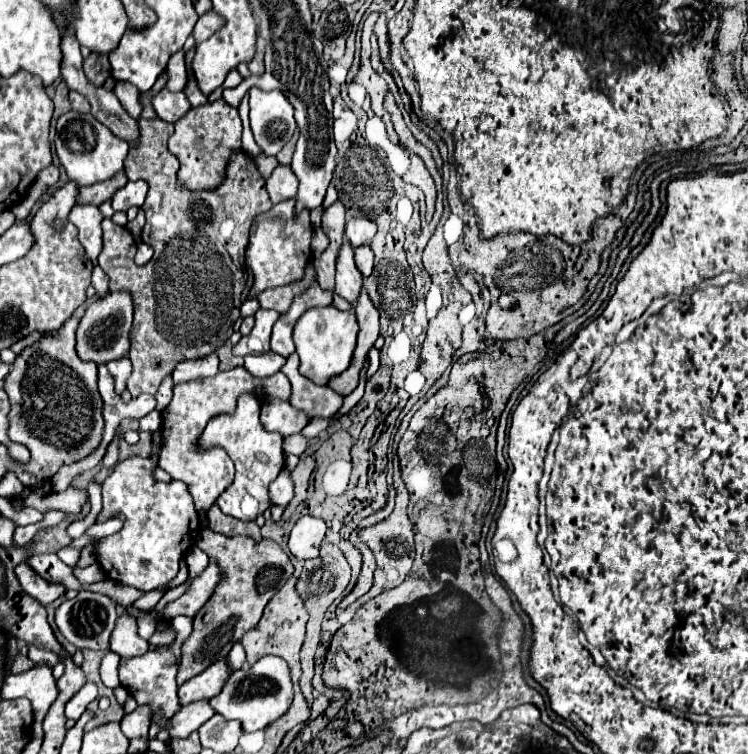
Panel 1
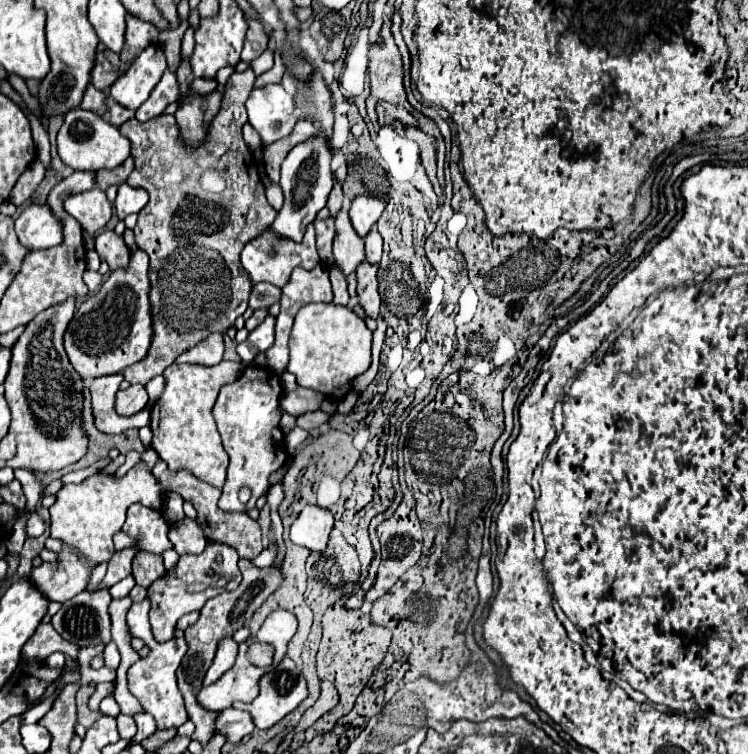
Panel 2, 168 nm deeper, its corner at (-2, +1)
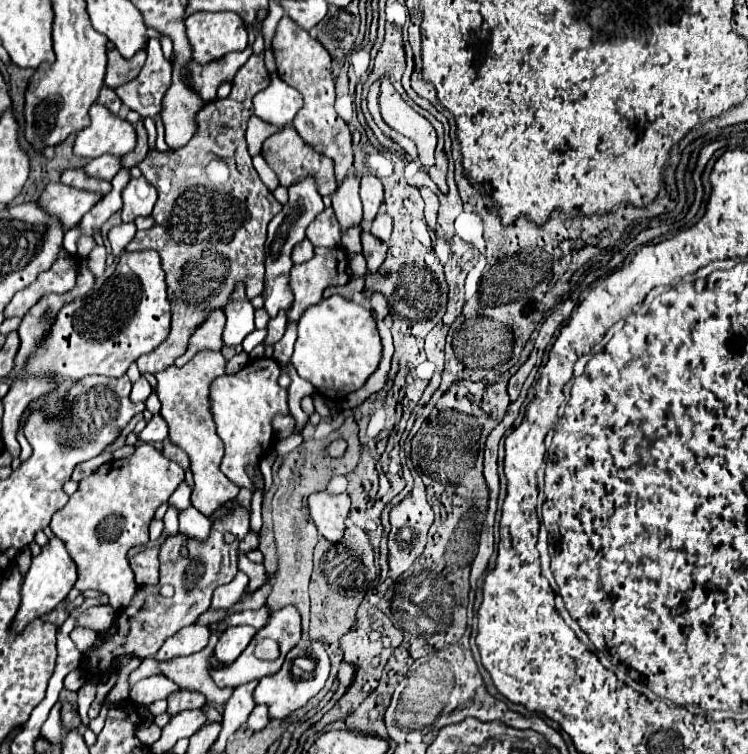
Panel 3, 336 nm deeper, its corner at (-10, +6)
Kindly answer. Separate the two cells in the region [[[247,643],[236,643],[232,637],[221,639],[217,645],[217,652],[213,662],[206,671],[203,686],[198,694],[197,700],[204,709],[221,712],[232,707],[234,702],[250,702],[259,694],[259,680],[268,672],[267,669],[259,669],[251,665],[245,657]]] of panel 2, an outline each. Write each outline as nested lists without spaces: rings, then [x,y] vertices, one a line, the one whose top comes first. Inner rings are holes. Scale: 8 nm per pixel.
[[[232,637],[221,639],[217,645],[217,652],[213,658],[213,662],[206,671],[203,686],[209,686],[210,683],[217,682],[226,671],[233,667],[238,655],[238,643]]]
[[[247,643],[238,644],[238,655],[233,667],[209,686],[202,686],[197,700],[204,709],[221,712],[234,702],[250,702],[259,694],[259,680],[268,672],[251,665],[245,657]]]

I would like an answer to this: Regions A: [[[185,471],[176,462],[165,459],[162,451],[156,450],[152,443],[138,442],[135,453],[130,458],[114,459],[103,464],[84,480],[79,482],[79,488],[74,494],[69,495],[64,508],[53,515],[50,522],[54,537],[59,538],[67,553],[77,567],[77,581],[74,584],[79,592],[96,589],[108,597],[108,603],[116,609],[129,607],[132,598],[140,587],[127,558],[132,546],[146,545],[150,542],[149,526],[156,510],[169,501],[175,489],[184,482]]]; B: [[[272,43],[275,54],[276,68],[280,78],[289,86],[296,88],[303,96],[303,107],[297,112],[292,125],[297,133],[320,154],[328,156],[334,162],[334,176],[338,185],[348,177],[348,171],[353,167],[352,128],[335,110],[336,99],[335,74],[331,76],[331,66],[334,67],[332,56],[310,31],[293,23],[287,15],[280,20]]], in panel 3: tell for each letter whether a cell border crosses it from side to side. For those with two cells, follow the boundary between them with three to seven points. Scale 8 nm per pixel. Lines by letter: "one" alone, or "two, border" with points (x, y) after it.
A: one
B: one

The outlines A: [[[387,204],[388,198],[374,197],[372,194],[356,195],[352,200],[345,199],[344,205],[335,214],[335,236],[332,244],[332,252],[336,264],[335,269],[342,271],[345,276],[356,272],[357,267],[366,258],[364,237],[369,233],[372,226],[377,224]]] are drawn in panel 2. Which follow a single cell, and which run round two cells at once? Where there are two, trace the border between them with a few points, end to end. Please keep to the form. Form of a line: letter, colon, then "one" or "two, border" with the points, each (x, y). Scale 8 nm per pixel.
A: two, border (350, 200), (347, 214), (351, 226), (363, 238)

